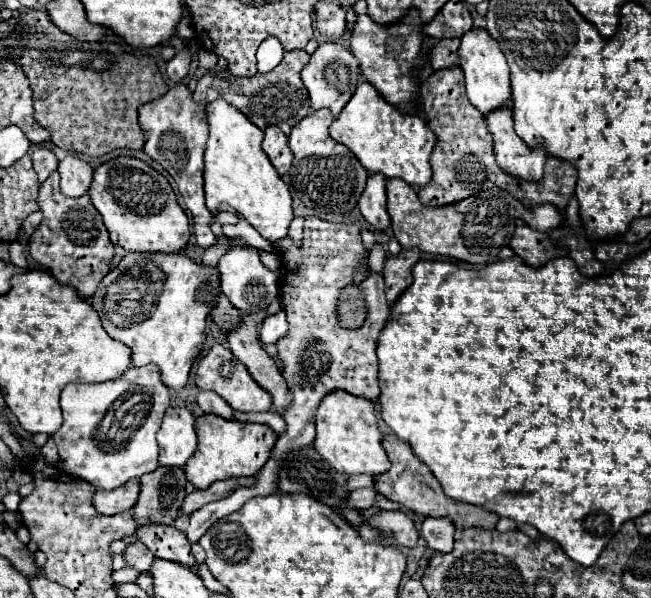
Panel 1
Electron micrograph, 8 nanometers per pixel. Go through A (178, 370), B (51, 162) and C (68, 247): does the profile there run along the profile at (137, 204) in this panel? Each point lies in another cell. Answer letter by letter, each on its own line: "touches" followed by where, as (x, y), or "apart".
A: touches (155, 251)
B: apart
C: touches (102, 218)

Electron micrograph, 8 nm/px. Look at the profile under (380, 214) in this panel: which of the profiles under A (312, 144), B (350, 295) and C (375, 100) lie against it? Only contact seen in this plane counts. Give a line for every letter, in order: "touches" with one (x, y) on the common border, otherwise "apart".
A: touches (363, 190)
B: apart
C: touches (380, 173)

